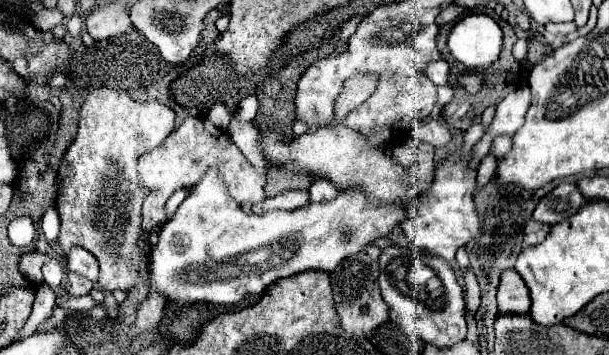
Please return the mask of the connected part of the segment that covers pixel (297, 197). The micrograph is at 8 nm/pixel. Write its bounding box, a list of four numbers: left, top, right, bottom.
[252,191,308,215]

